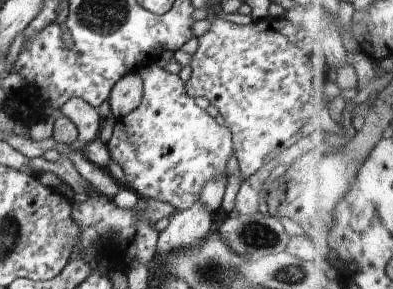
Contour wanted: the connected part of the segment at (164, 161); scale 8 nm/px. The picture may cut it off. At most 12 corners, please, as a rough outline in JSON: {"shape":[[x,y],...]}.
{"shape":[[178,74],[144,93],[107,144],[124,185],[176,211],[229,177],[232,132]]}

